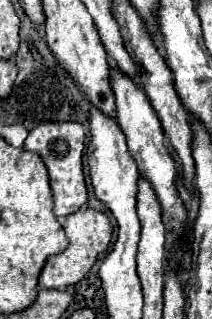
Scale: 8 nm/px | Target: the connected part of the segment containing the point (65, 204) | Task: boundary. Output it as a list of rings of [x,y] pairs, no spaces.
[[[42,122],[36,128],[30,130],[24,150],[34,150],[44,160],[48,174],[50,174],[50,188],[54,194],[54,214],[58,218],[64,218],[76,210],[80,210],[82,204],[86,204],[86,184],[84,184],[84,172],[82,172],[82,150],[84,150],[84,126],[78,122]]]

